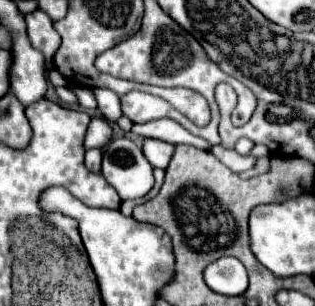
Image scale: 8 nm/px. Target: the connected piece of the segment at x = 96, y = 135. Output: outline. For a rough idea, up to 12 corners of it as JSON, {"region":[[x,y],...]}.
{"region":[[93,118],[85,148],[103,148],[111,138],[105,118]]}

